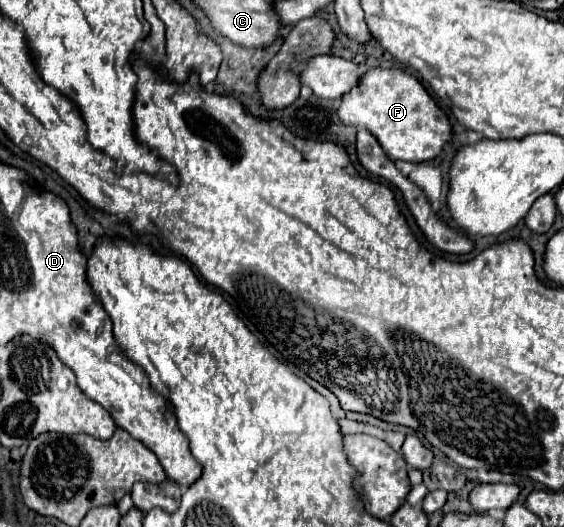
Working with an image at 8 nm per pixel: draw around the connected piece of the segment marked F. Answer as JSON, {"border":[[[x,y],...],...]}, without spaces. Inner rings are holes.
{"border":[[[371,68],[361,74],[357,86],[343,94],[337,114],[343,124],[369,130],[393,162],[431,160],[451,138],[451,124],[445,112],[435,104],[415,76],[401,70]]]}

